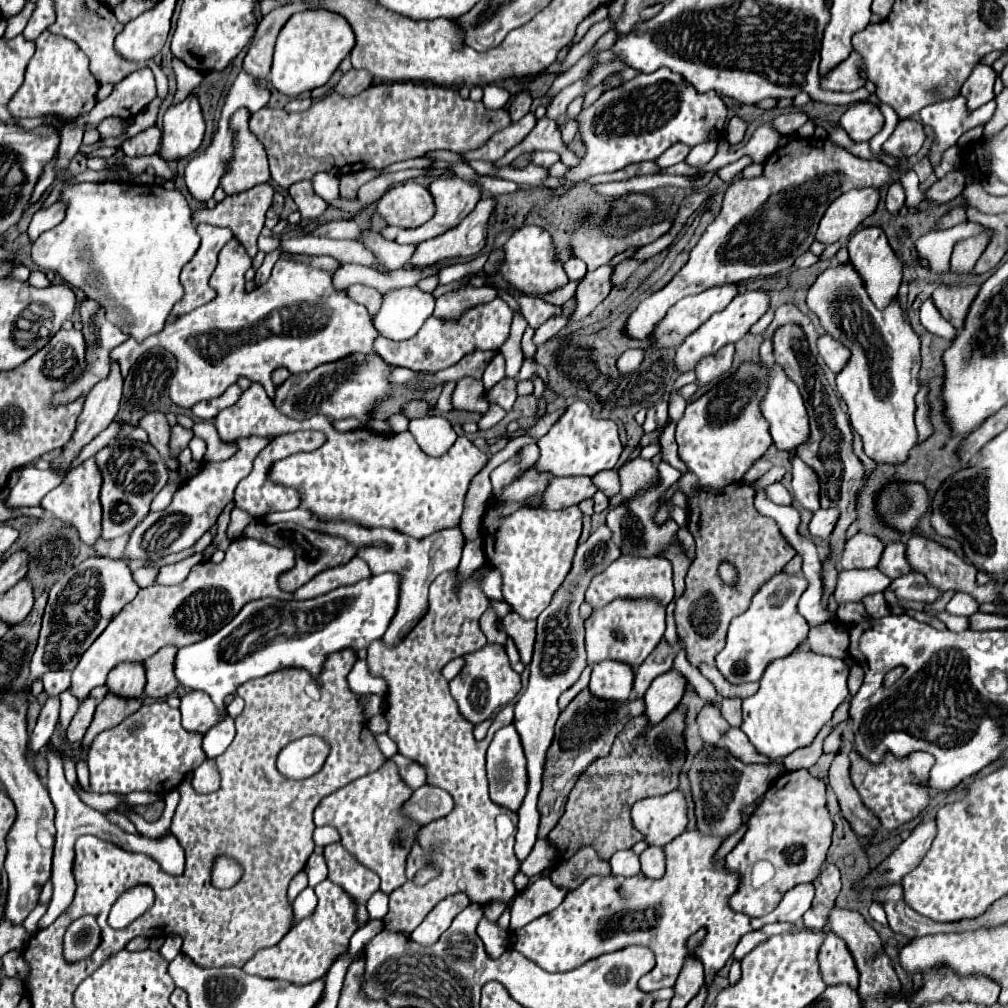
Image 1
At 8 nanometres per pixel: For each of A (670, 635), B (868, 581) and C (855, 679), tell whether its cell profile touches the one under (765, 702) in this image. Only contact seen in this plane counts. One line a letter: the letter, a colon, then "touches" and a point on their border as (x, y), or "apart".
A: apart
B: apart
C: touches (847, 684)

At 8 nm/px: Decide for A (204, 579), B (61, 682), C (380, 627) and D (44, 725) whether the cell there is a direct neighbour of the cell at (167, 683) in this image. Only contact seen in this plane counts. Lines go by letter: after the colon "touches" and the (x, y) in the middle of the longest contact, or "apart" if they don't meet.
A: touches (148, 658)
B: apart
C: touches (173, 669)
D: apart

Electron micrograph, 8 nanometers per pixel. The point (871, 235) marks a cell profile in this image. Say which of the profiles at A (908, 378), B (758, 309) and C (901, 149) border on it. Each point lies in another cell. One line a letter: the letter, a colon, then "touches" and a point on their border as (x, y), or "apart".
A: touches (866, 288)
B: apart
C: apart

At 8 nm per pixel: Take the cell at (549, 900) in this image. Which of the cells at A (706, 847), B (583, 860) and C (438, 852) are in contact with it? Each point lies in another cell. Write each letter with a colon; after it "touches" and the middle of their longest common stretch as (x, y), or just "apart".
A: touches (538, 916)
B: touches (555, 884)
C: touches (512, 898)

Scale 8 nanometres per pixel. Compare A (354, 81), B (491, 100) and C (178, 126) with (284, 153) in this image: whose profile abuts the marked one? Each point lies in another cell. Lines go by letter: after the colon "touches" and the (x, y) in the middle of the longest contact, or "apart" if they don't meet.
A: touches (354, 95)
B: touches (490, 108)
C: apart

